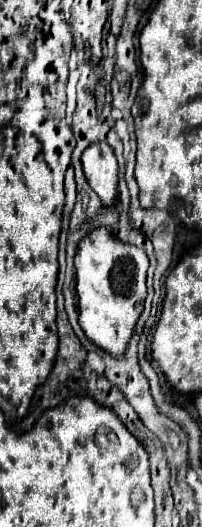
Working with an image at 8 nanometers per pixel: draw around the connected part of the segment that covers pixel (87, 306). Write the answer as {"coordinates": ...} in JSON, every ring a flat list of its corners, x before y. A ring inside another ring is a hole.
{"coordinates":[[106,228,90,232,76,254,76,294,80,326,88,340,112,358,122,358,128,350,134,326,142,314,146,298,148,258,144,250,120,242]]}

